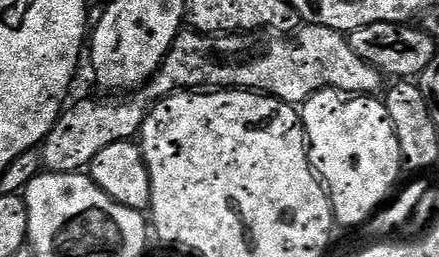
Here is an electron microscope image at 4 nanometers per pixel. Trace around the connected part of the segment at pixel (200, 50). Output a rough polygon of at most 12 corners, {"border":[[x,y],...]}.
{"border":[[183,31],[141,91],[78,101],[40,146],[85,170],[139,136],[155,101],[244,89],[295,107],[374,95],[383,74],[343,34]]}

